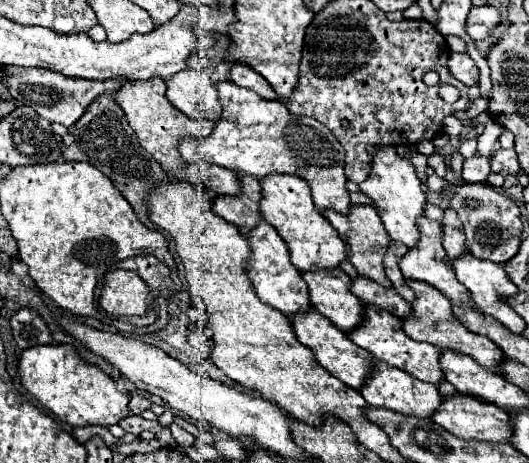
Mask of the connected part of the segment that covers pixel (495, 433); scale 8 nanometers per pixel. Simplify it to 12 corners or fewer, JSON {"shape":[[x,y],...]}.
{"shape":[[455,394],[431,418],[463,440],[511,442],[509,414]]}

